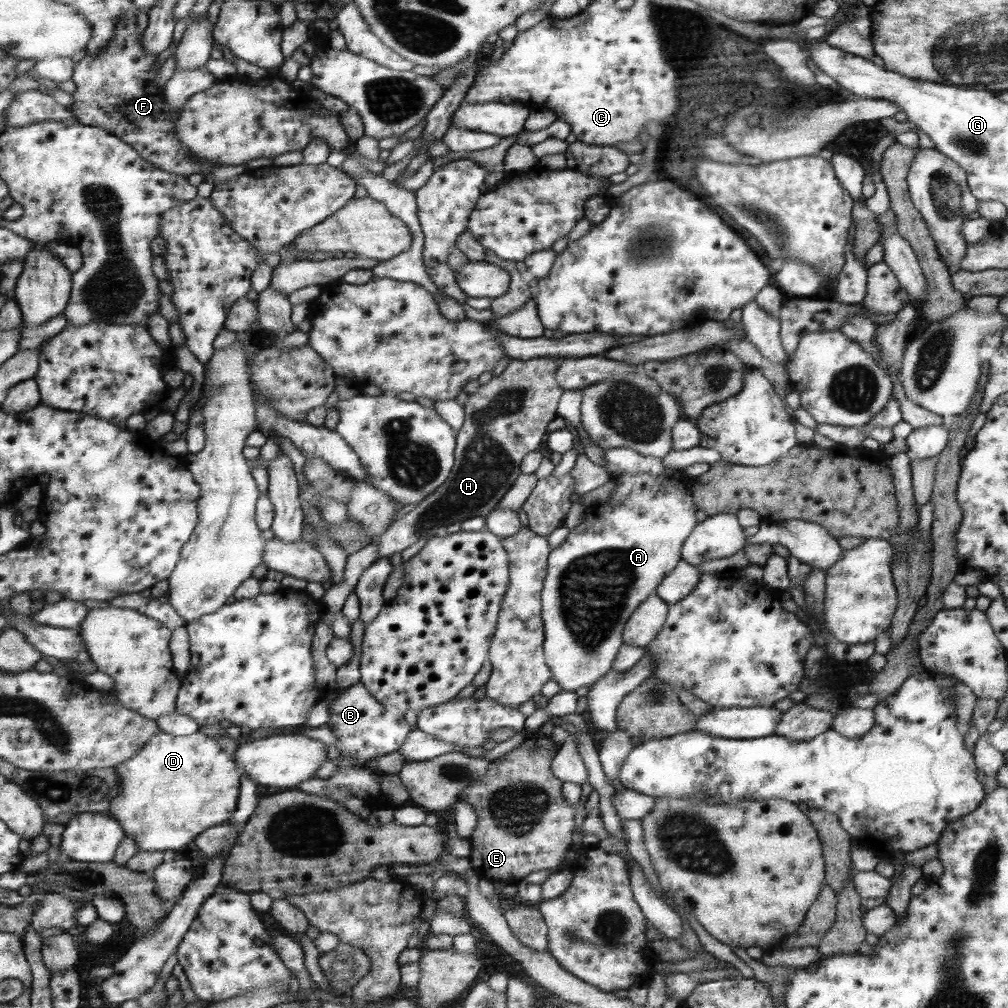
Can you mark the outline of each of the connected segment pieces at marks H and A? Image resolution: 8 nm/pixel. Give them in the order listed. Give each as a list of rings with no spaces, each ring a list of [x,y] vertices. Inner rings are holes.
[[[560,357],[509,360],[500,375],[467,396],[451,474],[431,495],[397,516],[377,537],[376,560],[401,553],[421,538],[440,536],[453,522],[483,516],[496,508],[519,476],[521,459],[531,450],[539,450],[537,446],[545,434],[545,426],[555,418],[555,408],[563,392],[556,381],[560,361]]]
[[[608,448],[603,450],[603,460],[605,464],[602,467],[607,473],[608,480],[611,480],[615,486],[613,487],[609,498],[603,503],[595,503],[584,508],[582,521],[568,530],[565,540],[560,546],[553,548],[549,552],[547,560],[547,575],[543,579],[543,586],[540,592],[540,615],[544,630],[544,641],[542,642],[542,653],[544,663],[550,670],[551,679],[555,680],[560,690],[571,691],[578,688],[587,688],[590,684],[596,682],[597,679],[603,678],[605,674],[612,668],[613,659],[616,658],[620,644],[623,643],[624,624],[632,616],[632,612],[644,602],[657,588],[661,579],[675,568],[677,560],[679,560],[679,550],[684,547],[685,539],[692,534],[692,530],[696,527],[695,510],[698,510],[694,504],[692,497],[691,479],[683,470],[666,467],[662,463],[662,458],[652,456],[643,456],[636,449],[630,448]]]

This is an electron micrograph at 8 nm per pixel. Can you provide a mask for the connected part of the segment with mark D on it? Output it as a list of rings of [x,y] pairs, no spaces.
[[[159,728],[135,756],[116,767],[117,773],[123,777],[125,790],[112,800],[109,816],[121,822],[126,836],[133,840],[137,851],[165,852],[169,855],[189,844],[207,828],[225,824],[236,811],[240,775],[236,762],[231,759],[215,740],[199,731],[187,736],[175,736]]]

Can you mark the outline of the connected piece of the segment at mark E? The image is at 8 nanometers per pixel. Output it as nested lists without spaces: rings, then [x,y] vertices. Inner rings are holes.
[[[529,733],[518,748],[503,756],[503,760],[498,758],[491,762],[483,779],[477,780],[461,791],[460,801],[473,808],[477,819],[475,829],[469,836],[471,852],[468,860],[479,879],[511,885],[523,880],[530,872],[555,867],[573,846],[575,809],[564,799],[561,793],[563,782],[552,772],[552,760],[556,758],[560,748],[561,744],[553,742],[550,735]]]

